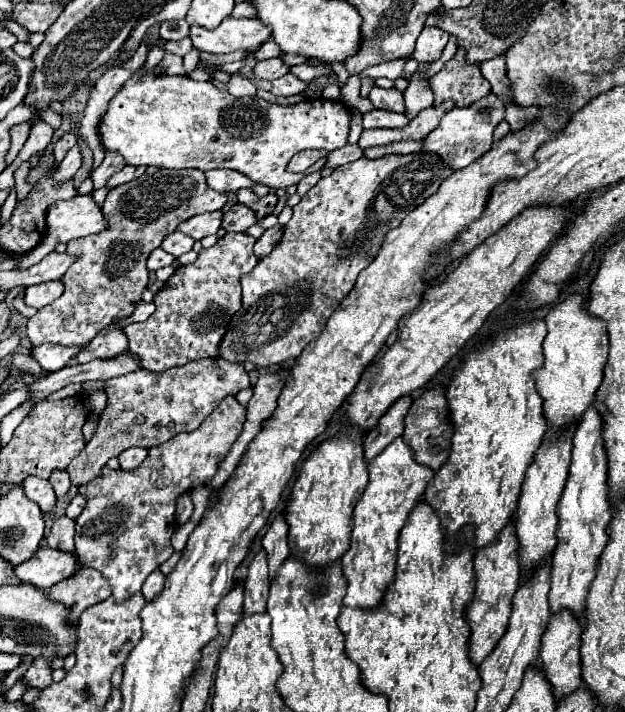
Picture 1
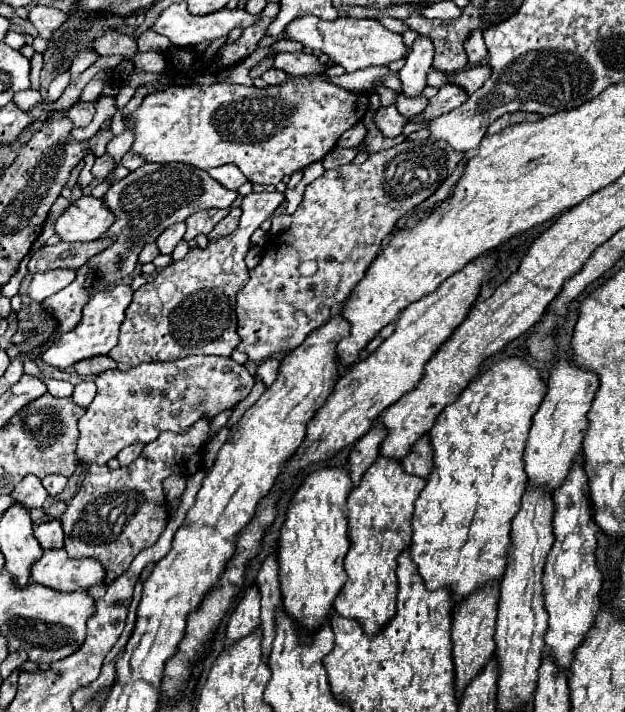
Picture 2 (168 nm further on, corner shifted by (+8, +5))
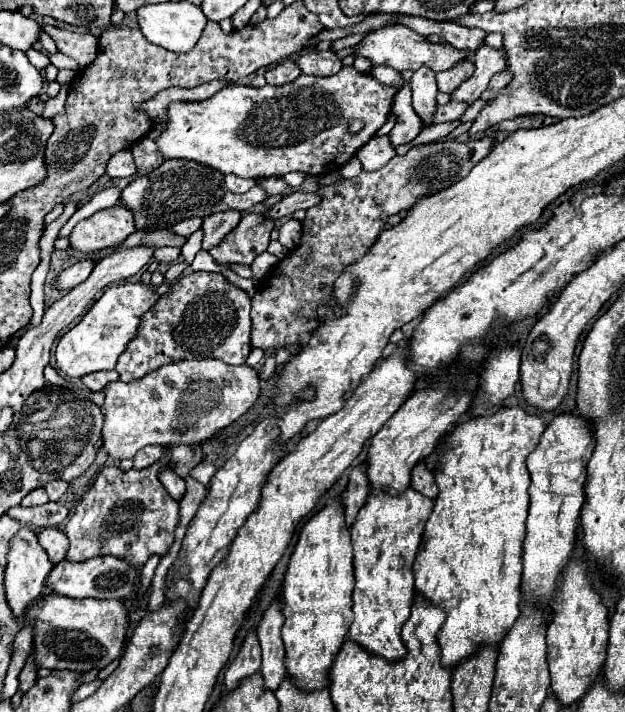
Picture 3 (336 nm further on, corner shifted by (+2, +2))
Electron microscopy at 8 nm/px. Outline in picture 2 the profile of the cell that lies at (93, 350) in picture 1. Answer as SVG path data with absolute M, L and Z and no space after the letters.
M92 356L88 360L80 360L74 364L74 370L78 374L94 374L94 376L110 368L116 368L116 362L110 356Z

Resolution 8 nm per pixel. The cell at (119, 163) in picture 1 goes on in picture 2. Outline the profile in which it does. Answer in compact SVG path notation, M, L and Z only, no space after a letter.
M102 154L102 156L96 158L96 162L94 162L94 166L92 166L92 174L94 174L94 178L104 180L106 174L108 174L112 168L114 168L114 160L112 160L108 154Z

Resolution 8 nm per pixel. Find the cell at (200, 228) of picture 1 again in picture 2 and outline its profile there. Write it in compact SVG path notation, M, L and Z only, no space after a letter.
M212 208L212 210L198 210L194 212L192 216L186 218L186 234L184 234L184 240L190 242L194 236L198 234L210 234L210 230L224 218L228 216L228 208L226 210L218 210L218 208Z

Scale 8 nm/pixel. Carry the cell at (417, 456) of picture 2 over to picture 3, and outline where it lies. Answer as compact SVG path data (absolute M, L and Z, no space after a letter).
M420 461L414 469L412 469L412 489L422 493L428 499L436 497L436 483L434 483L434 473L426 469L424 461Z

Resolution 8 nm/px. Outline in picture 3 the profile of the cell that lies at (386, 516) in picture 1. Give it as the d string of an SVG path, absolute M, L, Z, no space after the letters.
M406 489L404 493L392 497L382 491L370 493L366 505L360 509L350 533L352 533L352 547L354 547L354 623L350 625L350 639L362 645L364 651L370 655L384 657L386 661L400 661L406 655L404 641L400 637L404 621L410 617L410 609L414 605L414 577L412 577L412 563L420 549L424 525L432 513L432 499L420 497L414 489Z

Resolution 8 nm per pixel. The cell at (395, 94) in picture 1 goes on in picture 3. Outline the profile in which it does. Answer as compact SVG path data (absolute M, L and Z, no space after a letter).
M450 101L448 105L438 105L438 109L436 109L438 121L436 123L442 123L442 121L460 121L460 117L464 115L464 111L468 107L470 105L464 103L464 101Z

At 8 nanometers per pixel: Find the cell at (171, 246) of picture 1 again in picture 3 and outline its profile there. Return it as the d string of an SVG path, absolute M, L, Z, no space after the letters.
M202 217L182 219L182 221L178 221L178 223L172 227L172 231L174 231L174 233L180 233L182 237L190 237L194 231L200 229L200 225L202 225Z

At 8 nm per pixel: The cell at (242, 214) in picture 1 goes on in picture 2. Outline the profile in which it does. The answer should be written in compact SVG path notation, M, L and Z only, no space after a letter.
M232 208L230 214L228 214L226 218L222 218L222 220L216 224L216 228L208 234L208 238L212 240L212 238L220 238L220 236L228 236L228 234L232 234L232 232L238 228L240 214L242 214L240 208Z

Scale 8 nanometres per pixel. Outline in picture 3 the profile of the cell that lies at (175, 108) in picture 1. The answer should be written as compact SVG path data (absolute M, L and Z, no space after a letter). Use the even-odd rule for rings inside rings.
M342 67L336 75L330 75L330 77L320 77L320 75L300 75L296 81L292 83L286 83L282 87L272 87L272 85L264 85L260 89L256 87L240 87L240 85L232 85L232 87L224 87L222 91L218 91L216 95L212 95L210 99L206 101L200 101L200 103L172 103L170 109L168 109L168 129L156 139L160 151L164 153L164 159L194 159L194 161L200 161L204 165L210 165L212 169L228 175L228 173L234 173L238 177L248 177L248 179L258 179L258 177L284 177L286 173L290 171L300 171L300 173L306 173L306 175L312 175L312 177L318 177L318 175L326 175L326 173L336 173L344 163L348 163L374 135L376 131L388 121L388 115L390 115L390 109L392 109L392 101L394 101L394 95L400 91L400 87L388 87L388 85L382 85L378 83L370 73L360 73L356 71L354 67ZM352 119L360 119L366 123L366 127L358 133L358 135L350 135L348 133L348 121Z

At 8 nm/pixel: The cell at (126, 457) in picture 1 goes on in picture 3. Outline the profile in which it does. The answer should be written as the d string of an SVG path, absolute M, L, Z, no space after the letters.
M148 445L144 449L140 449L134 457L134 469L144 469L156 461L160 461L166 455L166 447L158 447L158 445Z

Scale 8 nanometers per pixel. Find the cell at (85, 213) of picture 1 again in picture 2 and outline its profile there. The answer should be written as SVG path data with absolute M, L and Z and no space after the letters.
M82 196L54 220L54 230L68 242L90 242L100 238L114 222L114 214L102 206L100 198Z

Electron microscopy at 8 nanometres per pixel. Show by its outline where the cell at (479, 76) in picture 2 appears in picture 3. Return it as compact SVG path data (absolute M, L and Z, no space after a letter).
M504 71L504 73L498 73L498 75L494 75L492 79L490 79L490 85L488 85L488 89L482 93L482 99L484 101L490 101L490 99L494 99L508 83L512 81L512 71Z

